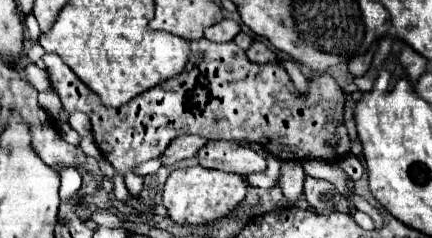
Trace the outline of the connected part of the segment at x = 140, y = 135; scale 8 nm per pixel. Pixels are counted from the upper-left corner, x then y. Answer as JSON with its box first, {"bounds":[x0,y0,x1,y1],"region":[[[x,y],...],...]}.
{"bounds":[42,38,350,198],"region":[[[206,38],[190,42],[190,60],[186,70],[160,86],[146,90],[144,94],[132,98],[126,106],[120,108],[102,108],[98,96],[82,84],[82,80],[58,58],[56,54],[44,54],[42,60],[46,64],[46,72],[50,76],[52,88],[60,94],[62,106],[66,112],[84,112],[92,122],[92,134],[96,146],[104,154],[104,158],[124,176],[128,192],[136,198],[142,190],[142,176],[136,174],[136,166],[142,162],[160,156],[166,146],[178,134],[196,134],[210,140],[248,140],[260,142],[272,156],[278,160],[306,160],[306,158],[320,158],[326,162],[338,162],[350,152],[350,138],[346,128],[342,126],[342,108],[344,108],[344,94],[334,82],[332,76],[322,74],[310,80],[308,98],[300,96],[286,74],[284,66],[280,64],[254,64],[246,58],[246,52],[236,46],[234,42],[216,44]]]}

